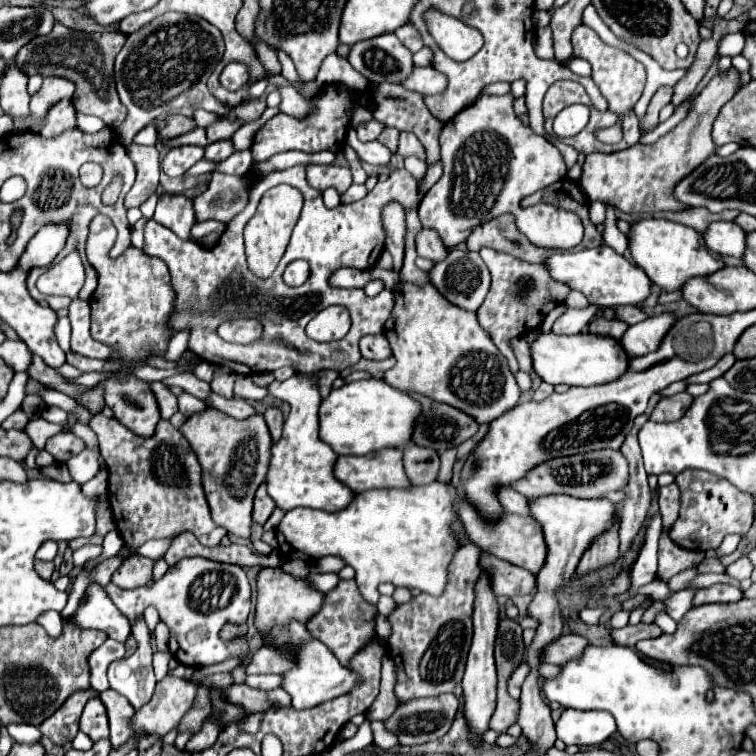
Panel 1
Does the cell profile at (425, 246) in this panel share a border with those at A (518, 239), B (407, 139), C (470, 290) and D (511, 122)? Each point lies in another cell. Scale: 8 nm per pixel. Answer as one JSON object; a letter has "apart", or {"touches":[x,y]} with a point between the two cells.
{"A":"apart","B":"apart","C":{"touches":[444,259]},"D":{"touches":[438,236]}}

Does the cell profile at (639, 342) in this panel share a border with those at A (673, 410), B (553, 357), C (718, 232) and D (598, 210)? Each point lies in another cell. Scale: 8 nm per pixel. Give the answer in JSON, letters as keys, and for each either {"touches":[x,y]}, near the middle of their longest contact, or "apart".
{"A":"apart","B":{"touches":[623,350]},"C":"apart","D":"apart"}

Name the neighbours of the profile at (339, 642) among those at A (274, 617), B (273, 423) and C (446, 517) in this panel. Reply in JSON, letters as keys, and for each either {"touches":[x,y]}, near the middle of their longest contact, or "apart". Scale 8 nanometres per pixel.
{"A":{"touches":[318,611]},"B":"apart","C":{"touches":[361,594]}}

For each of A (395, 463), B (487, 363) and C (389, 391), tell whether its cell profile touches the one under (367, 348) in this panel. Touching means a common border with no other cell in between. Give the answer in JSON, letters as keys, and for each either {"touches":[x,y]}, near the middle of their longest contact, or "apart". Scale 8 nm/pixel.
{"A":"apart","B":{"touches":[389,343]},"C":"apart"}

